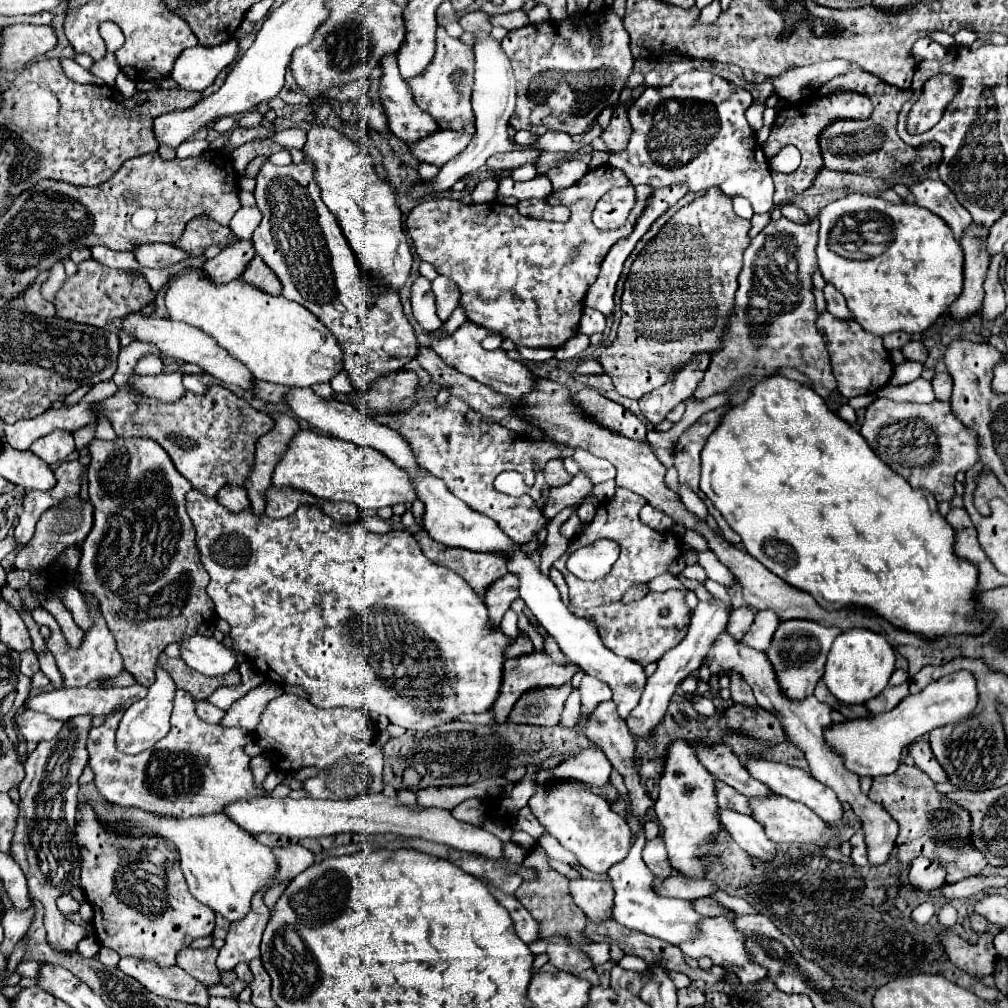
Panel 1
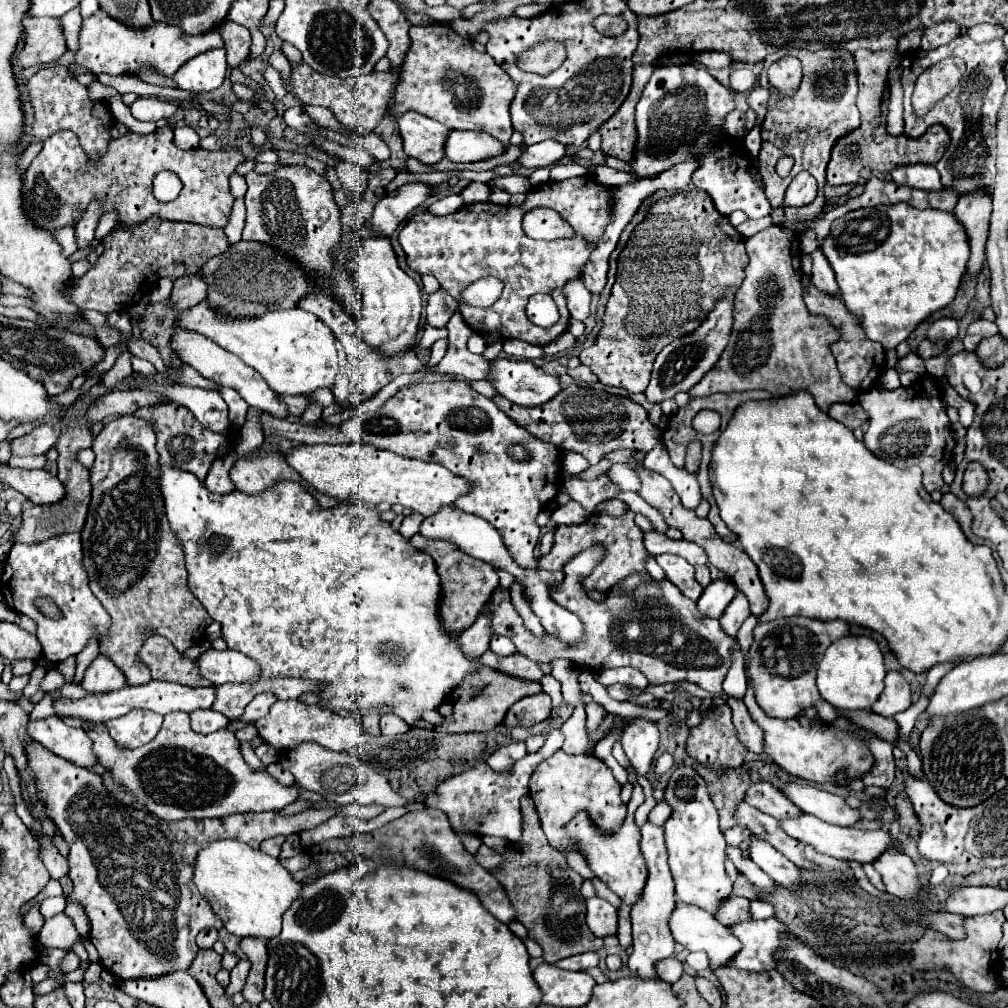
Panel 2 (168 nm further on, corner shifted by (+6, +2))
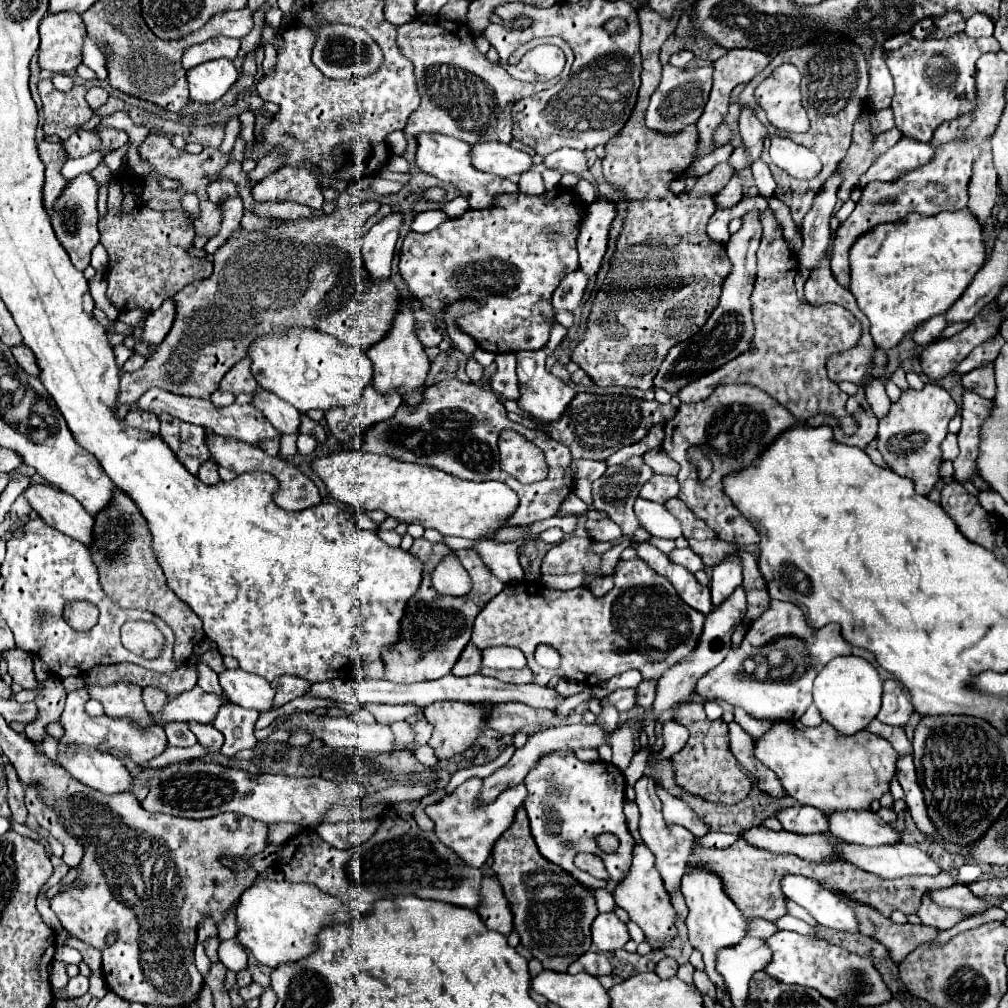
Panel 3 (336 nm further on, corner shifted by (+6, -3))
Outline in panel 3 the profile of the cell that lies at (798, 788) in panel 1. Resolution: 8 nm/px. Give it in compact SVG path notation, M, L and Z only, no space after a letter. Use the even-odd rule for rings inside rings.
M847 810L831 814L829 832L845 842L861 846L889 846L901 842L901 834L871 810Z

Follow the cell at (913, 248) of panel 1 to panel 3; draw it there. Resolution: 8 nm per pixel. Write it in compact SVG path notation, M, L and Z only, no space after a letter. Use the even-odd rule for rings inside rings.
M965 208L959 212L941 212L937 216L909 214L901 222L881 224L869 234L863 234L851 248L851 294L861 308L861 312L871 322L871 336L881 350L895 348L901 338L911 332L917 324L931 316L945 314L947 308L967 290L973 276L985 262L985 242L987 236L979 226L975 214Z

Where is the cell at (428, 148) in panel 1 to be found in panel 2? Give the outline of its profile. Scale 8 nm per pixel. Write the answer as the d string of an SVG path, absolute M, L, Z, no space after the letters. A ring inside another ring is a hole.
M451 131L445 145L445 159L457 163L473 163L489 157L497 157L505 151L505 145L487 133L477 131Z

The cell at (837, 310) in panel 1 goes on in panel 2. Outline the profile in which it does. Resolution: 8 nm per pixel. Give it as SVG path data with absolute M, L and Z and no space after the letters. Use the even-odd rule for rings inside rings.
M815 249L815 251L811 253L811 257L813 257L813 271L811 271L811 281L813 281L813 285L815 285L819 291L827 293L827 295L837 295L839 287L837 287L837 281L835 281L835 273L833 273L833 269L829 267L827 259L823 259L823 253L821 253L819 249Z

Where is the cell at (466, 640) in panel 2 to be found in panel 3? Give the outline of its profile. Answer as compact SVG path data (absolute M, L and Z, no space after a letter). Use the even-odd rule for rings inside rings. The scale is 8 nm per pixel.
M469 642L451 672L453 672L455 676L471 676L471 674L477 674L479 670L481 670L481 650L477 650L477 648Z

